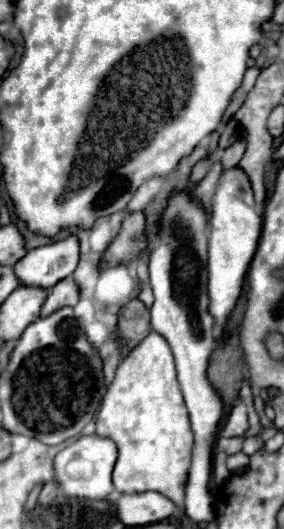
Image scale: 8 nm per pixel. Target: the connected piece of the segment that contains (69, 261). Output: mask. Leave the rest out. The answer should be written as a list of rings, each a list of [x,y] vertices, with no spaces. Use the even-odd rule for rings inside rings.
[[[70,233],[64,239],[28,251],[16,265],[16,275],[24,285],[54,287],[58,281],[74,273],[80,261],[80,239]]]

